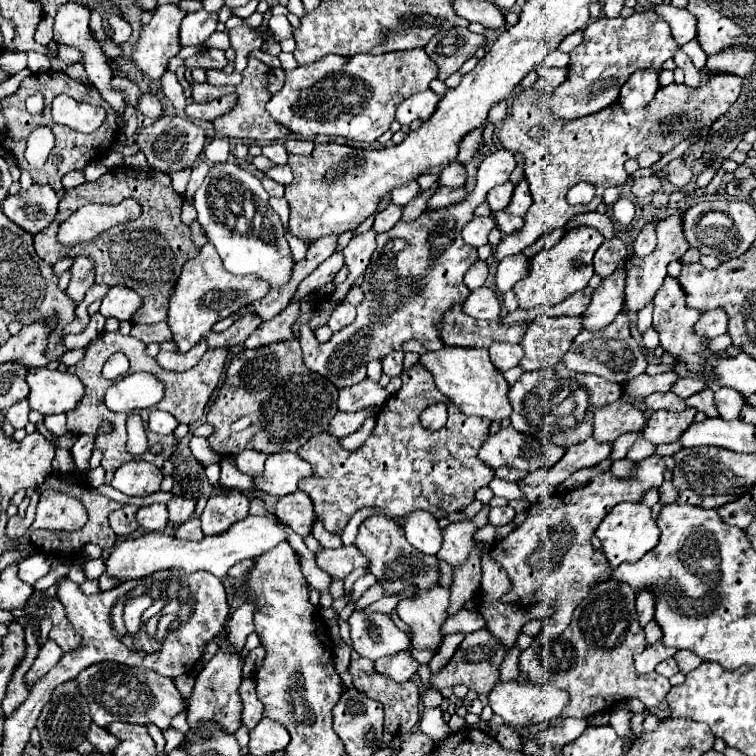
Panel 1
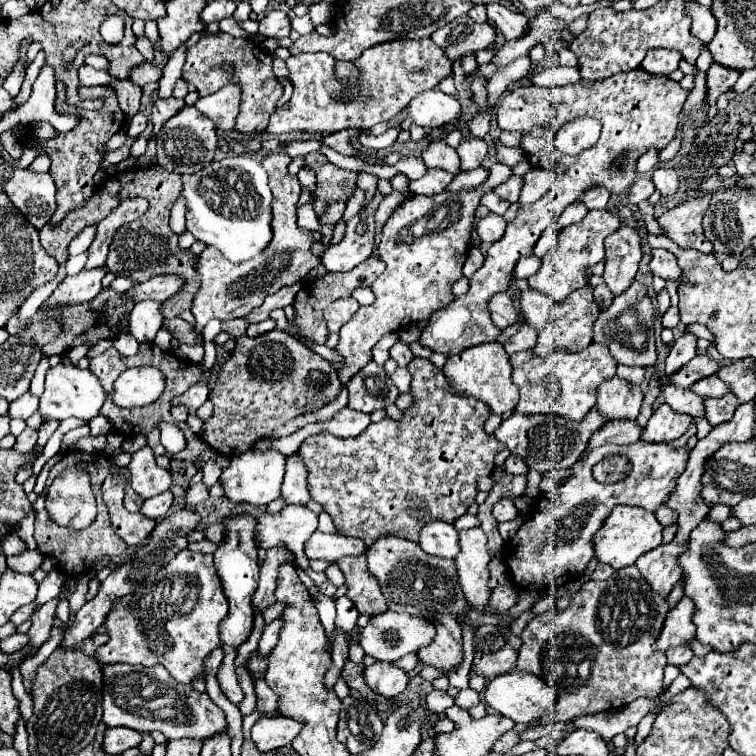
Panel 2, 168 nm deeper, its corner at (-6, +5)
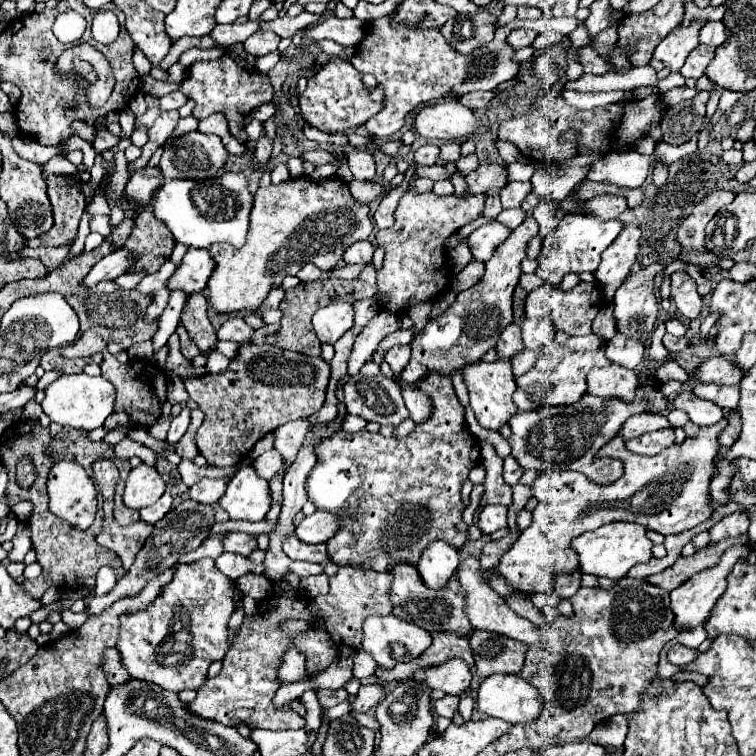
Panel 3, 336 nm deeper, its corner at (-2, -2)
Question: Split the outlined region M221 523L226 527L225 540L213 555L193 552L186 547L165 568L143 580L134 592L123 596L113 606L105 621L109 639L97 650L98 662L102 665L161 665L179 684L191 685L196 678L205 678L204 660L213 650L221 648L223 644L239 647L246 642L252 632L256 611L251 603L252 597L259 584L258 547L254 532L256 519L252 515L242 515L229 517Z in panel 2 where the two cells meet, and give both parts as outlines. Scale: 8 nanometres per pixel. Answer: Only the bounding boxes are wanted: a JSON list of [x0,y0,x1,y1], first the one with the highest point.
[[213,515,259,646],[97,547,229,685]]

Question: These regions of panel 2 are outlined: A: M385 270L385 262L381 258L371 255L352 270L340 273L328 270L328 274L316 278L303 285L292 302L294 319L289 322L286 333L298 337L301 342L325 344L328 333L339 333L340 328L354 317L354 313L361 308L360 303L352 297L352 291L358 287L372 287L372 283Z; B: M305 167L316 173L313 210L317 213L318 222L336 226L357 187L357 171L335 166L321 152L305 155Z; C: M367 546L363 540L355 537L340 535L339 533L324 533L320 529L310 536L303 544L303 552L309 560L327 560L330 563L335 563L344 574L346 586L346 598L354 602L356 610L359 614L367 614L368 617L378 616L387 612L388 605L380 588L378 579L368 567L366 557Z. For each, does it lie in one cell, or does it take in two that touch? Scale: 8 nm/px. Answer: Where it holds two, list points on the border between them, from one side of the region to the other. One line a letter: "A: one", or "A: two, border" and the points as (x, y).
A: two, border (350, 295), (335, 299), (322, 311), (322, 319), (329, 332)
B: two, border (345, 203), (341, 200), (332, 201), (317, 215)
C: two, border (365, 553), (344, 555), (334, 562)

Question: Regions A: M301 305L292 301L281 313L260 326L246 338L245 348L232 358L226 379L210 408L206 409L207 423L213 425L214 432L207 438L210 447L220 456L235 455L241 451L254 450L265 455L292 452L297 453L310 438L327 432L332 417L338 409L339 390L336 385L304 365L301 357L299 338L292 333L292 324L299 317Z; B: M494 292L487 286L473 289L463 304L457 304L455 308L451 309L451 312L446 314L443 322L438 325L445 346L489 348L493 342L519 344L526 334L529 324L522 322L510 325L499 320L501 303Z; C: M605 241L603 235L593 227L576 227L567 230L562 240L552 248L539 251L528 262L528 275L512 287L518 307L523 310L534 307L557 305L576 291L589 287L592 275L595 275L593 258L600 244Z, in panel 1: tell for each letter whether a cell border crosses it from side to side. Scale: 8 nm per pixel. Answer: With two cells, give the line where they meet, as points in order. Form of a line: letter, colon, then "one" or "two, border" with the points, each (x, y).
A: two, border (296, 337), (282, 342), (271, 342), (255, 348), (245, 348)
B: two, border (462, 304), (461, 308), (475, 319), (498, 320)
C: one

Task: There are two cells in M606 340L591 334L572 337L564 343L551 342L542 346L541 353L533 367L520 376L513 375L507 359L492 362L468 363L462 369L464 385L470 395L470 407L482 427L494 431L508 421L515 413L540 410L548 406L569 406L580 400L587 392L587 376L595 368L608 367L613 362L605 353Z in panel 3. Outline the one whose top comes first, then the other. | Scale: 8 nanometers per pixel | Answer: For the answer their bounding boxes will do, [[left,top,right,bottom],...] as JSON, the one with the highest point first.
[[512,334,613,412],[461,358,518,431]]

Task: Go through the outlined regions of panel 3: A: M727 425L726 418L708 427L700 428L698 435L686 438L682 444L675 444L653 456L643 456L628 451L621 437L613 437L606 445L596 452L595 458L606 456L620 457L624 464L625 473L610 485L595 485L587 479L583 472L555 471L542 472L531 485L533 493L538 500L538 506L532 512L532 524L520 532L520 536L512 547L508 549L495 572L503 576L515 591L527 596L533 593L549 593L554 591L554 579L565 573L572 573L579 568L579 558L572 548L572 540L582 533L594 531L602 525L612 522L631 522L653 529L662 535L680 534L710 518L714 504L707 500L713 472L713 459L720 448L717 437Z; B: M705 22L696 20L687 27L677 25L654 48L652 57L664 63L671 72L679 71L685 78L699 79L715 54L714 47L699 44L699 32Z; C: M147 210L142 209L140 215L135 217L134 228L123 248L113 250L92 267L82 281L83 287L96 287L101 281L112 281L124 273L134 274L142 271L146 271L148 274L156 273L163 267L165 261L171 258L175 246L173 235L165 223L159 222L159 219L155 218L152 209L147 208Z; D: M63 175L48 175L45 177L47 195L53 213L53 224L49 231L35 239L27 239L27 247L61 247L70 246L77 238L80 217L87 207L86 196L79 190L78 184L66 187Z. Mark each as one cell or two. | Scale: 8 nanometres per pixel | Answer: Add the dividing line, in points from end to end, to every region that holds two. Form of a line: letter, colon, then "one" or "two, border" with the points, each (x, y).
A: one
B: two, border (699, 44), (685, 57), (679, 71)
C: two, border (123, 248), (129, 251), (132, 256), (132, 263), (125, 272)
D: one

